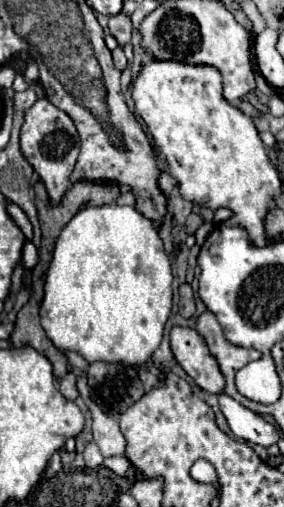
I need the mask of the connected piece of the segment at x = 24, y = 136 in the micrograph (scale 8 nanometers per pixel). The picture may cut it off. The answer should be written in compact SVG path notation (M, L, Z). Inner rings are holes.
M46 98L38 100L26 114L22 134L20 134L20 146L26 160L32 164L32 168L40 174L42 182L46 184L50 202L58 204L64 192L68 190L68 182L70 182L68 178L80 152L80 138L72 118L60 108L56 108L52 102L48 102Z

